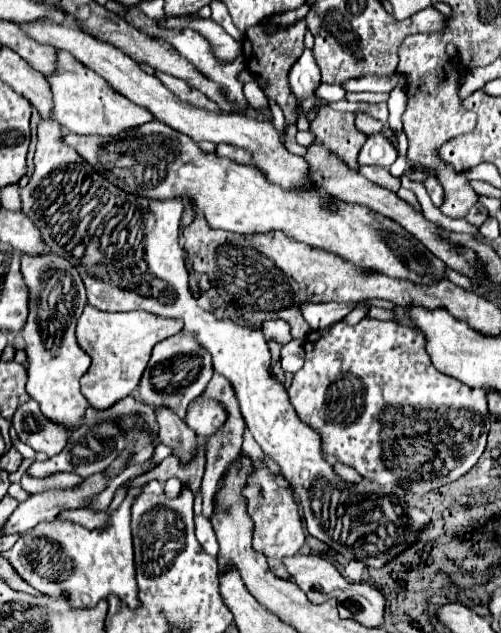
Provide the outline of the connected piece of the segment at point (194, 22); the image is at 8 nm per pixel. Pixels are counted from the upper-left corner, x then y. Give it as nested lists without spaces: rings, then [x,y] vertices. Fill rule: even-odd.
[[[172,16],[156,20],[162,28],[194,28],[198,34],[206,36],[210,48],[214,48],[214,56],[222,62],[234,60],[242,52],[242,44],[230,38],[214,20],[200,16]]]

